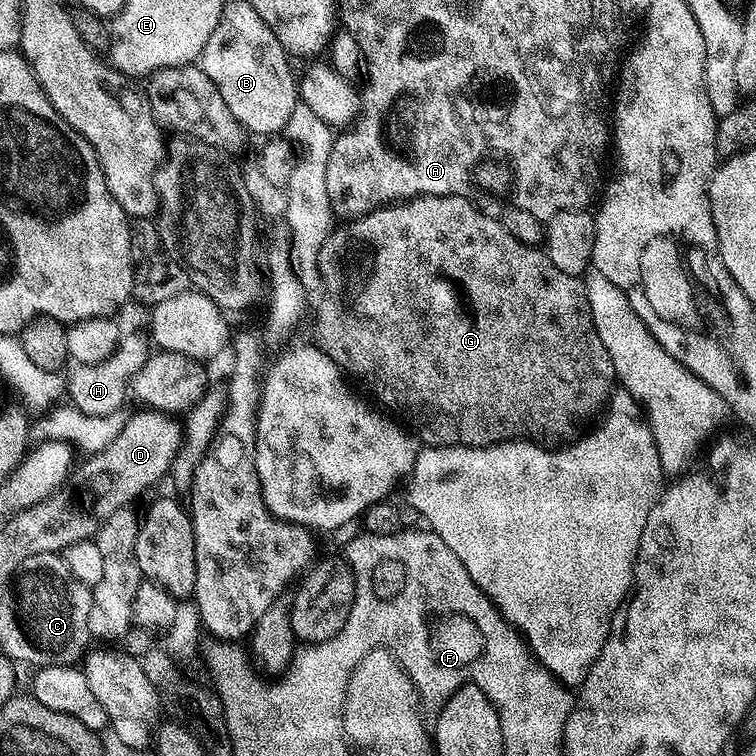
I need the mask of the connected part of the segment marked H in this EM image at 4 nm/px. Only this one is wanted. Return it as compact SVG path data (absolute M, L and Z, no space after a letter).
M136 332L130 333L129 336L128 336L128 333L121 335L120 345L114 350L114 354L110 354L110 358L106 358L106 362L98 362L97 364L78 364L78 365L75 365L75 367L73 367L71 369L73 371L72 373L70 373L70 374L67 373L67 376L66 376L66 396L67 396L67 399L70 401L70 404L73 407L84 412L84 414L115 417L117 415L117 413L120 412L118 410L120 407L123 406L124 399L126 399L126 398L129 399L132 381L134 380L135 376L137 374L139 374L139 372L145 366L149 355L150 355L150 340L149 340L149 337L147 335L139 336L139 334Z

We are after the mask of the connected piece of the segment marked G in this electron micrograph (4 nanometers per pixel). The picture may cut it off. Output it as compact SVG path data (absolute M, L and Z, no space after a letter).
M417 196L414 200L406 200L398 204L376 208L370 214L360 216L359 219L351 221L347 226L340 226L344 228L337 227L332 235L326 238L326 242L318 254L318 266L320 267L322 277L322 295L319 297L319 299L321 298L320 309L316 312L315 343L349 377L357 376L385 404L383 407L389 413L397 412L397 414L392 414L399 417L405 425L410 426L411 431L425 445L433 448L488 448L491 444L503 444L509 440L527 440L552 450L557 446L575 444L581 436L585 435L597 423L598 417L607 409L608 402L612 399L612 393L618 384L614 362L610 362L610 354L606 350L606 346L602 346L602 338L598 338L598 334L594 330L594 318L590 314L590 302L586 298L586 286L584 285L583 279L558 270L558 266L554 266L554 262L550 262L547 251L530 244L518 242L518 238L514 238L514 234L506 231L503 223L497 217L495 220L492 216L495 215L481 210L472 201L461 196Z

